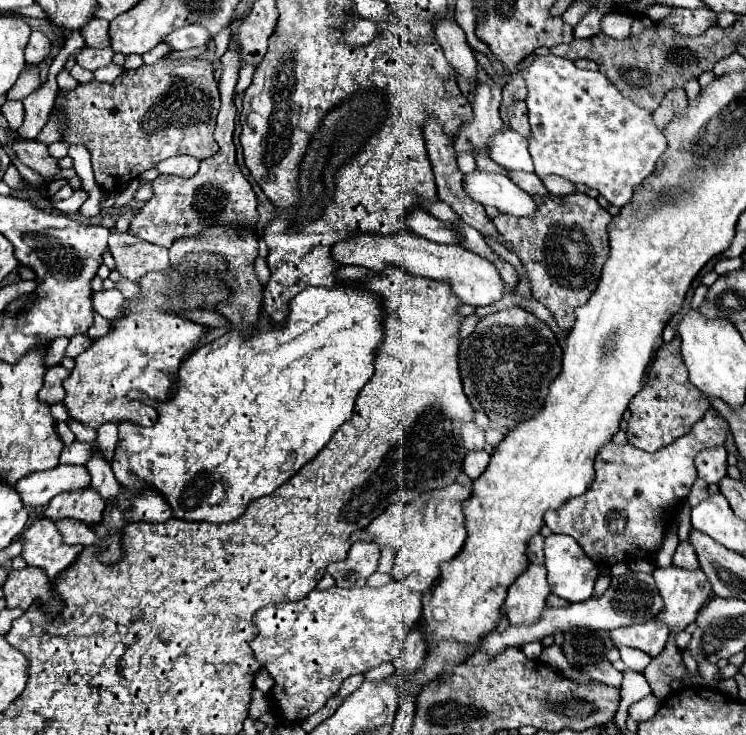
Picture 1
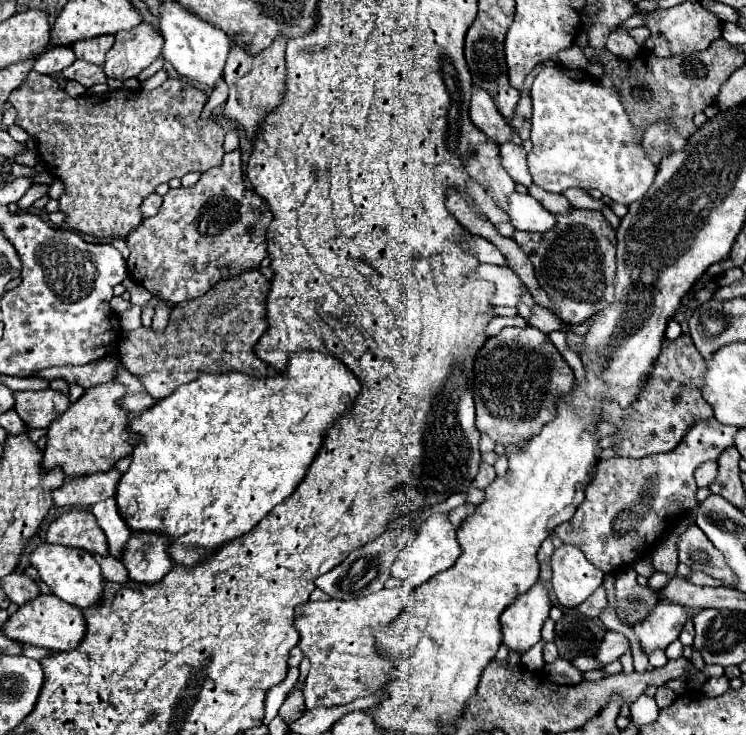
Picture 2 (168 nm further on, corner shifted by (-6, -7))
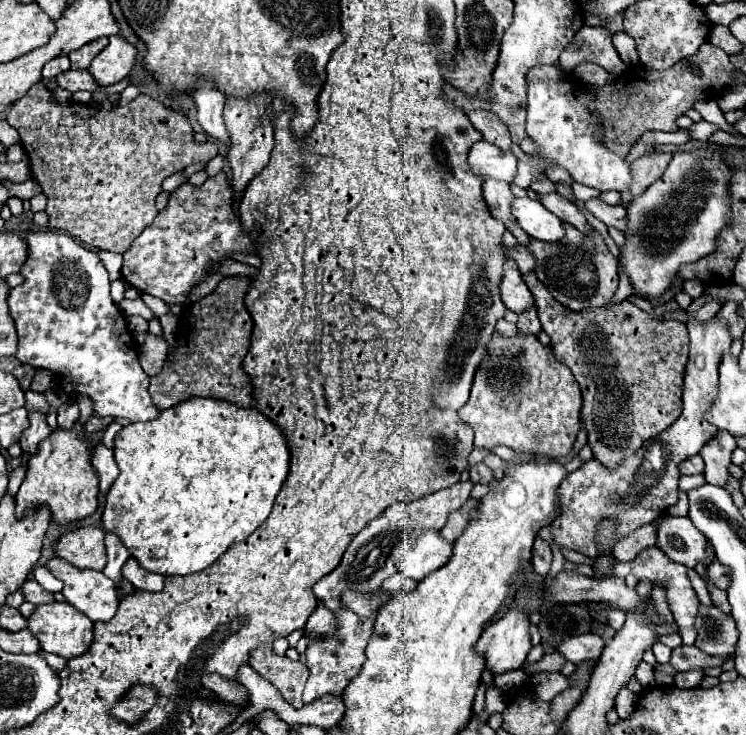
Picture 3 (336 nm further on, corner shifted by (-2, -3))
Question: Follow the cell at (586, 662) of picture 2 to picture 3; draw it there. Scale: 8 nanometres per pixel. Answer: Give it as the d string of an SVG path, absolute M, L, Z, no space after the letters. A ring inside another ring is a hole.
M554 652L554 654L546 654L538 664L530 666L530 674L534 674L534 672L542 672L542 670L546 670L546 672L560 672L560 668L562 668L564 662L566 662L564 656L560 656L558 652Z

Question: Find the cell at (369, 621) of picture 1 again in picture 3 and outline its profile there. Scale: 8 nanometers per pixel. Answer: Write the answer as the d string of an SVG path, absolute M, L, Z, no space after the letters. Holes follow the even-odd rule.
M340 608L336 612L336 622L338 622L336 636L314 640L310 644L310 648L306 650L306 666L310 670L310 678L304 688L304 698L302 698L304 704L310 704L324 694L342 696L348 682L360 672L364 664L364 650L372 636L372 620L374 618L362 618L348 608Z

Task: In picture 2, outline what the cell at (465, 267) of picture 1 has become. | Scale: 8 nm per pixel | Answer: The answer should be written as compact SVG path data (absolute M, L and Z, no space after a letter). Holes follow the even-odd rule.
M480 264L478 268L474 268L472 276L494 282L496 290L492 296L492 306L516 306L520 302L522 282L508 266Z

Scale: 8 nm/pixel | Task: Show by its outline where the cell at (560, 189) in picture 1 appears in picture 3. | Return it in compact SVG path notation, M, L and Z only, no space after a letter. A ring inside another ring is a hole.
M592 198L586 202L586 208L602 220L606 226L614 226L620 232L626 232L626 208L624 206L608 206L598 198Z

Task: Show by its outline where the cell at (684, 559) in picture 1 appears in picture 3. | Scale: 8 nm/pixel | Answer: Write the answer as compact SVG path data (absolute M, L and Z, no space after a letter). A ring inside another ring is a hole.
M714 560L710 566L708 566L708 580L714 584L714 586L718 586L718 588L722 588L722 590L726 590L728 588L728 584L730 584L730 570L728 568L722 568L722 564L718 564L718 560Z

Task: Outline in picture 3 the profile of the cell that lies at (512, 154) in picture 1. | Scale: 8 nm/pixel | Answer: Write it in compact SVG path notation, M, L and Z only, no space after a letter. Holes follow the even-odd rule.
M476 142L468 152L468 164L470 170L480 176L482 180L494 178L494 180L506 180L512 182L516 176L516 158L510 152L498 150L494 144L488 142Z

